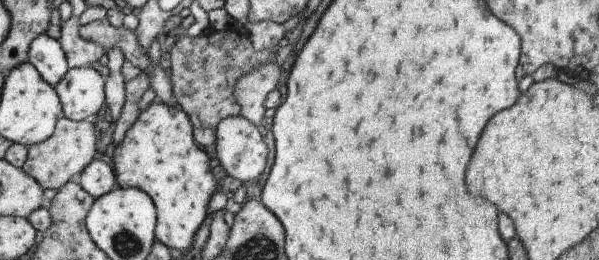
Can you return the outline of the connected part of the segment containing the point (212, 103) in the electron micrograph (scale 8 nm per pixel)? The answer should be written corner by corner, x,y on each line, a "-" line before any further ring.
239,26
214,32
203,31
199,36
181,36
169,51
172,97
188,115
192,125
192,138
197,145
213,145
214,129
221,119
239,115
232,89
247,71
268,61
281,60
277,49
257,51
251,47
245,31

